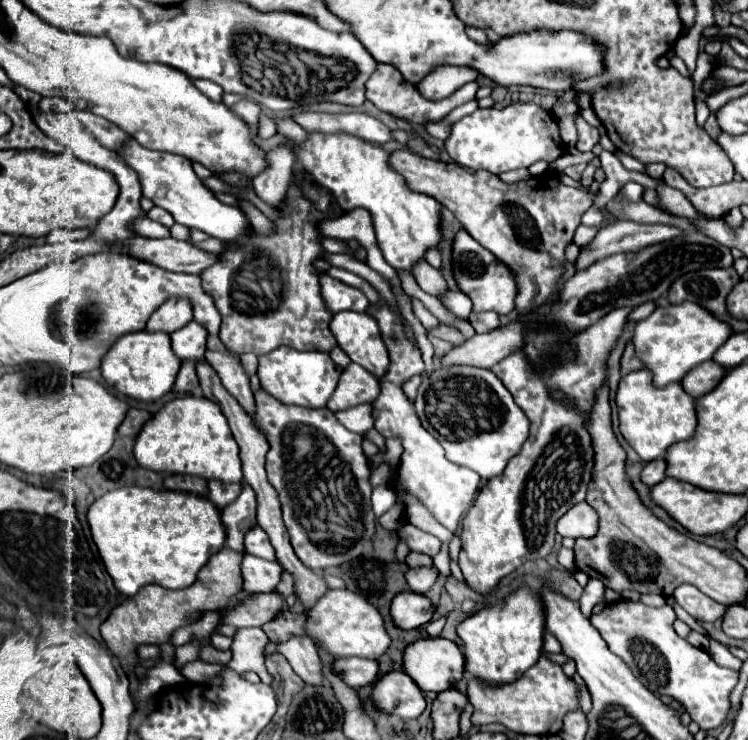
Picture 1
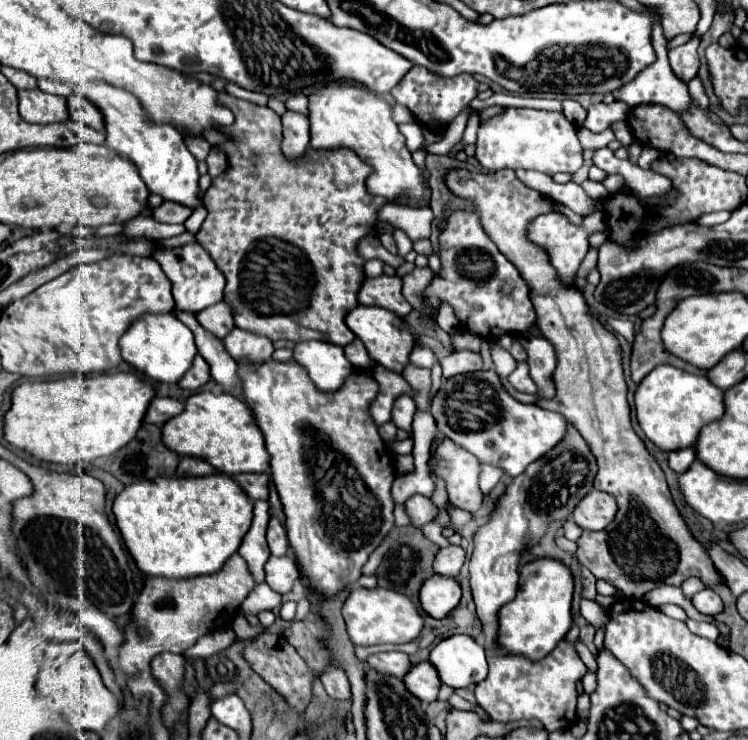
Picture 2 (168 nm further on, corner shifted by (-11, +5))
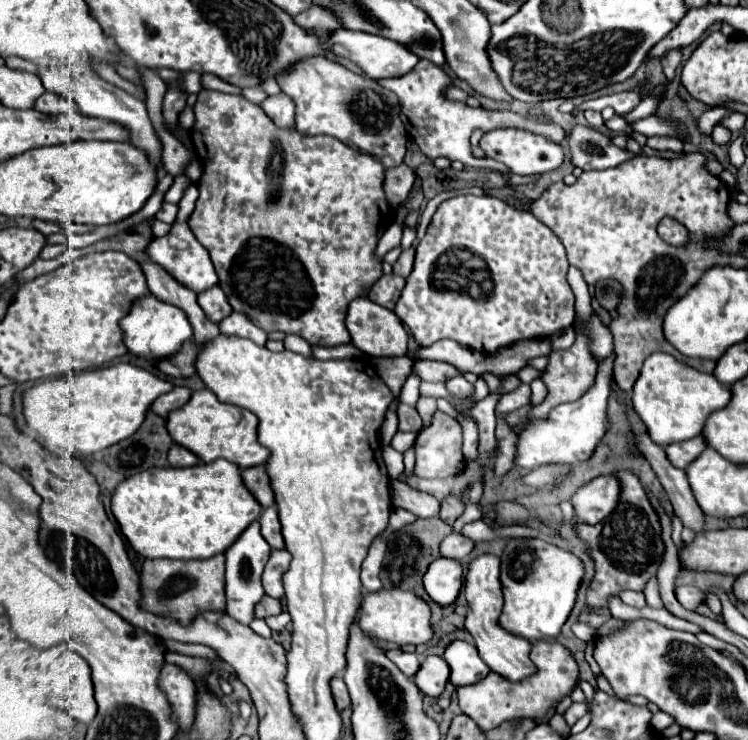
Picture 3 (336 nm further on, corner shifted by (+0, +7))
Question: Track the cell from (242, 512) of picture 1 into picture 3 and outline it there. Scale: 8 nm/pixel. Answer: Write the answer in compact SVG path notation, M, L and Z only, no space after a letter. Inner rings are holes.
M254 521L226 551L226 613L244 625L252 621L254 605L264 597L260 575L264 571L268 557L270 557L270 545L260 535L258 521Z

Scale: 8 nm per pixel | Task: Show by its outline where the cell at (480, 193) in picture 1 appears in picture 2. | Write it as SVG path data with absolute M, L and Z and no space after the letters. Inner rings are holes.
M451 169L445 175L445 185L453 195L473 203L485 233L529 285L529 297L537 313L535 327L555 347L557 355L557 367L553 371L557 393L553 399L543 399L537 405L565 415L565 419L577 427L597 457L599 473L595 477L595 489L613 495L617 501L619 511L609 527L597 533L583 531L579 537L579 563L597 579L605 579L631 599L641 599L659 585L679 587L689 577L701 579L707 587L725 583L713 567L707 547L693 537L689 525L677 511L661 467L631 429L621 363L623 353L617 337L597 321L581 291L575 287L575 281L561 281L547 251L527 239L529 223L543 213L555 211L557 203L521 183L513 169L495 173Z

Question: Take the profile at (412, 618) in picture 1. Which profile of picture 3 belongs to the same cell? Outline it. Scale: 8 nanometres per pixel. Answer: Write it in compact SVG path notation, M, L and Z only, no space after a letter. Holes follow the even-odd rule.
M438 557L424 575L424 587L428 595L440 603L450 605L456 601L462 587L462 565L450 557Z

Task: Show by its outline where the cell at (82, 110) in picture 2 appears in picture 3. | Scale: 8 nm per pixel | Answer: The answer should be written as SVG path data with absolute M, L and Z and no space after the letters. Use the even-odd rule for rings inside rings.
M42 93L36 99L34 109L40 111L40 113L46 113L46 115L60 115L60 113L72 111L74 105L66 97L60 97L60 95L54 95L54 93Z

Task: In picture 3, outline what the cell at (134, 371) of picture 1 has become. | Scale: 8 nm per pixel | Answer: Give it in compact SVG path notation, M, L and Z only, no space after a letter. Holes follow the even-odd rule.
M152 295L140 297L136 305L132 305L130 313L120 321L124 329L124 343L128 345L128 351L148 359L150 363L156 363L172 353L176 353L184 341L192 337L192 325L186 321L182 309L176 309L174 305L168 305Z

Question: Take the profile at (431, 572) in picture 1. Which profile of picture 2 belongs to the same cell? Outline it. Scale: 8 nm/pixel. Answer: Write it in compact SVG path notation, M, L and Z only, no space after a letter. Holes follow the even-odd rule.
M447 545L443 549L439 549L439 553L435 555L435 563L433 563L433 571L439 575L447 575L447 577L457 577L459 569L465 561L465 551L461 547L455 545Z

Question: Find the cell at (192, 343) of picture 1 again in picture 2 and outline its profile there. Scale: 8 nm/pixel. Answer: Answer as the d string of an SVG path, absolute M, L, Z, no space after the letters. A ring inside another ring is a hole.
M225 301L215 303L215 305L199 311L197 313L197 321L199 321L199 325L205 331L209 331L211 335L215 335L217 339L223 339L231 331L231 327L235 327L233 325L231 307Z

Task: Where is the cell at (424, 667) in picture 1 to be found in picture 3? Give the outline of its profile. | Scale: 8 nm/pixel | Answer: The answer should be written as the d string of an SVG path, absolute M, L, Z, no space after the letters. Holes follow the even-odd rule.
M466 641L450 643L450 647L444 651L444 659L450 667L452 685L472 685L490 673L490 667L480 659L476 647Z

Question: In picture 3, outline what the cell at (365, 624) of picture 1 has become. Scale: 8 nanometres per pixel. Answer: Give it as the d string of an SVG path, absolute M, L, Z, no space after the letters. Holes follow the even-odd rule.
M382 589L376 593L366 593L360 607L360 627L380 641L392 641L398 645L422 645L432 639L430 625L430 605L412 591L402 589Z

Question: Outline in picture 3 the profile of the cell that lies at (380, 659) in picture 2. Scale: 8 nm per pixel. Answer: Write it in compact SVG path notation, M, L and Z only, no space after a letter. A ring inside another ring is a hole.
M394 649L388 651L388 659L406 675L406 677L414 677L416 669L420 669L420 659L416 653L406 653L402 649Z

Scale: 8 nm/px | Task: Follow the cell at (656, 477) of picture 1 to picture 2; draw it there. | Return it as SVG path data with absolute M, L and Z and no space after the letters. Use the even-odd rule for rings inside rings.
M693 447L679 449L679 451L671 451L671 453L669 453L669 467L671 467L675 473L687 471L687 467L689 467L693 461L695 461L695 451L693 451Z

